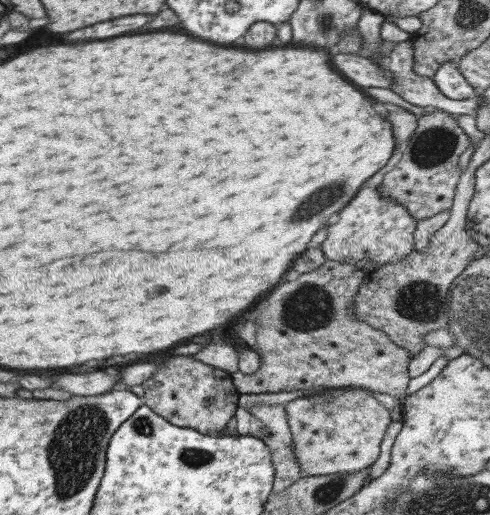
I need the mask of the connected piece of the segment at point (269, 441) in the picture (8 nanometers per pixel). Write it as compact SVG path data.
M257 404L249 407L248 412L265 425L267 434L261 436L261 440L268 447L273 464L271 492L284 490L301 476L291 449L291 433L284 404Z

